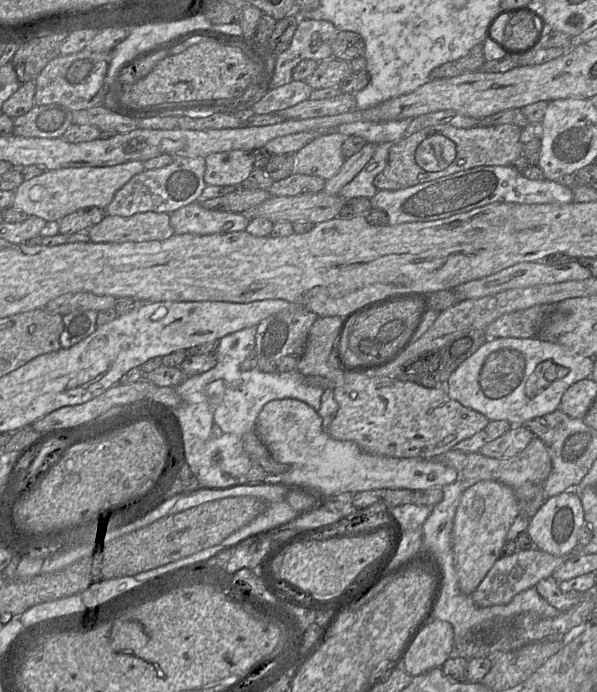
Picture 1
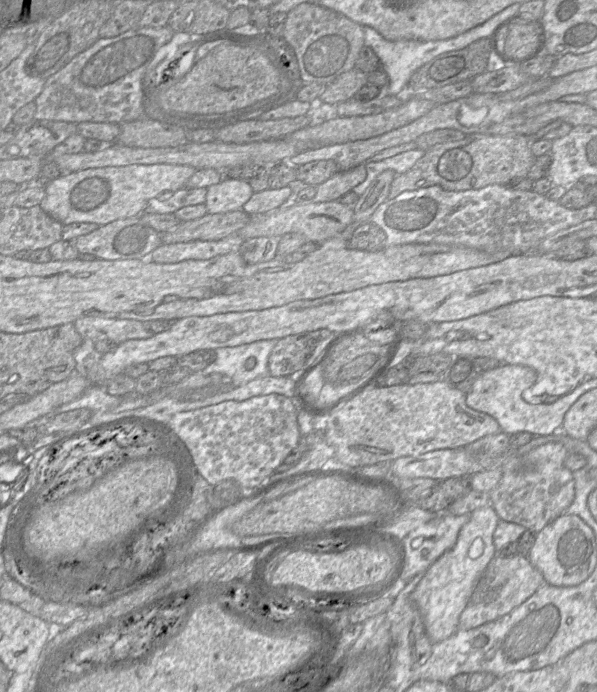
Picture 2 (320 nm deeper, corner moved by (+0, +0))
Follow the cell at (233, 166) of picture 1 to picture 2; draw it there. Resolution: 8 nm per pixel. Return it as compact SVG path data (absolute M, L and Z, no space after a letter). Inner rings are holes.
M225 177L218 184L207 187L205 205L208 214L242 209L253 194L247 180Z

